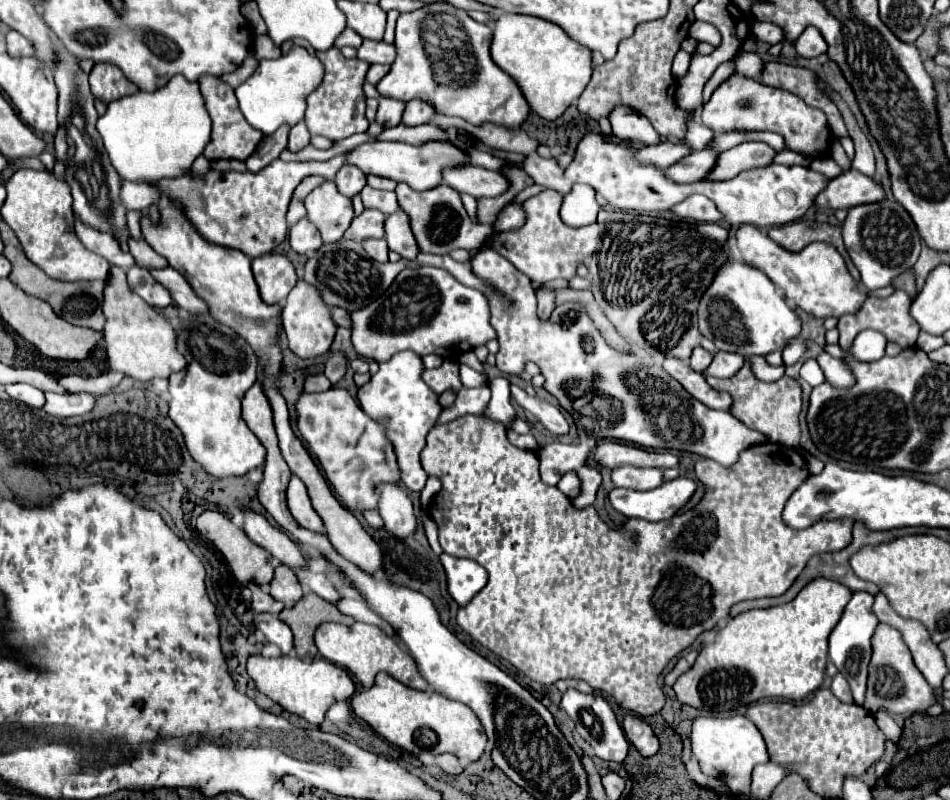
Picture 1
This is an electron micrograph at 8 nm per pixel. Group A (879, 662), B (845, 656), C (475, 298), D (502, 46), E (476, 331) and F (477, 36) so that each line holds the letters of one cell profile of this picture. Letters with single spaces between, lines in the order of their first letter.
A
B
C E
D
F

